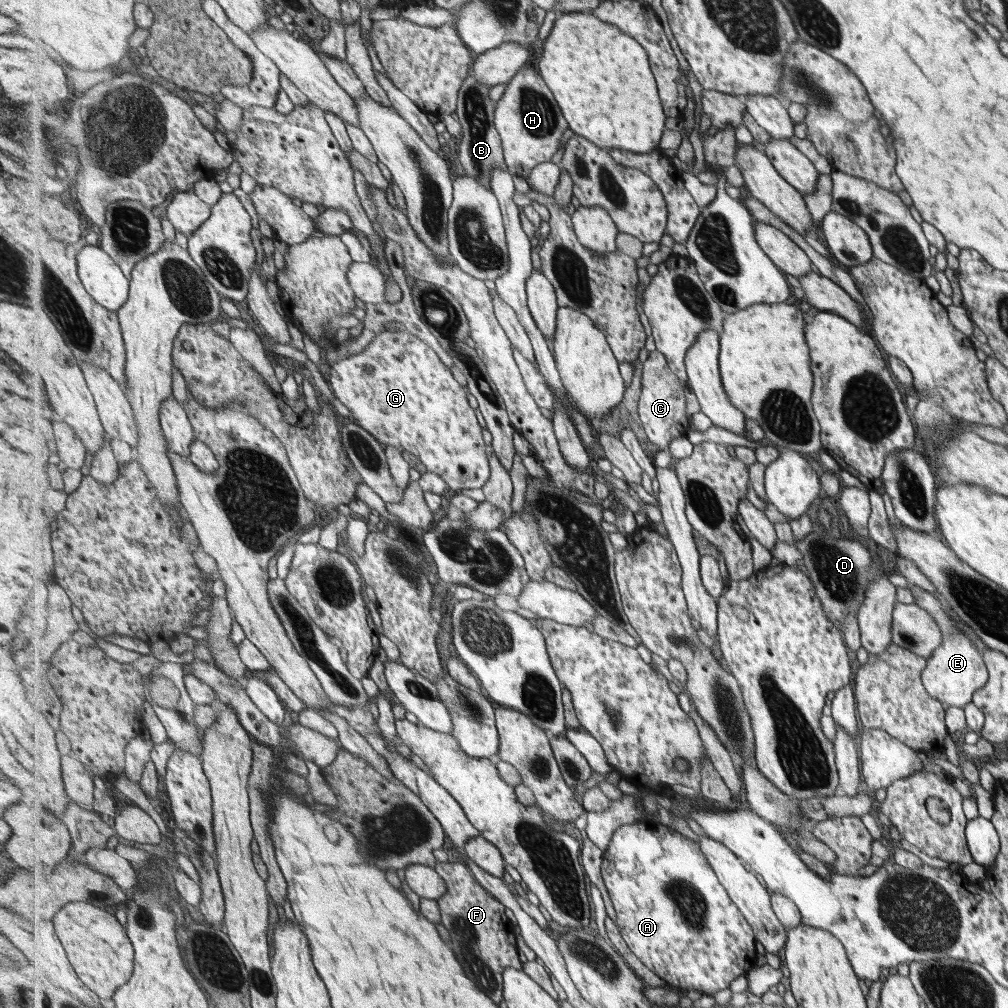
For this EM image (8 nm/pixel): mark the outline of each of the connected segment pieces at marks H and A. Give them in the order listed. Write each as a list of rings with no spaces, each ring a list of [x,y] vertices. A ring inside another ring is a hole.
[[[523,67],[508,83],[504,97],[497,103],[495,128],[502,139],[508,170],[526,179],[536,166],[553,160],[559,152],[561,138],[570,129],[547,81],[532,67]]]
[[[646,818],[640,820],[635,825],[623,825],[615,831],[607,853],[603,854],[601,875],[616,912],[617,924],[622,932],[623,939],[629,948],[631,948],[631,951],[655,974],[666,980],[669,985],[683,991],[694,989],[700,993],[712,995],[717,994],[717,992],[729,990],[728,988],[731,986],[733,980],[737,980],[739,976],[745,976],[757,964],[757,948],[755,948],[757,938],[750,921],[746,919],[746,916],[740,911],[738,905],[734,903],[728,890],[719,880],[717,873],[711,868],[709,861],[706,854],[703,854],[703,850],[697,844],[697,841],[693,841],[691,838],[679,834],[677,830],[661,824],[655,818]]]

